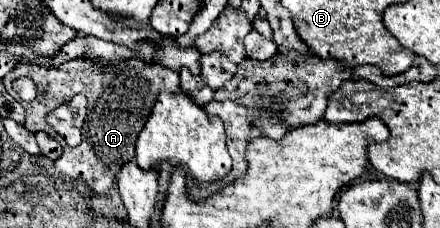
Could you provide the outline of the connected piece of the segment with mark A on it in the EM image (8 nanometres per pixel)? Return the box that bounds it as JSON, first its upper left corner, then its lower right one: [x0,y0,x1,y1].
[24,56,180,194]

